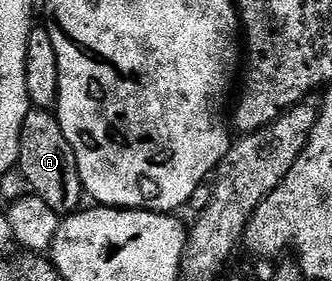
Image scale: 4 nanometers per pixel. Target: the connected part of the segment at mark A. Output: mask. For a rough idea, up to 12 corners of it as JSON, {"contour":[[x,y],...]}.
{"contour":[[32,109],[22,123],[18,172],[59,216],[86,192],[60,120]]}

